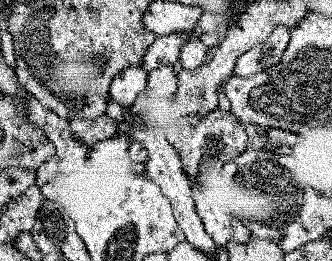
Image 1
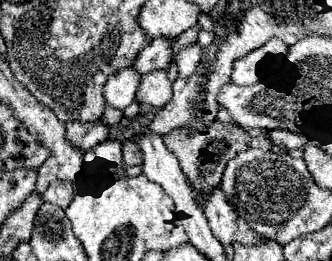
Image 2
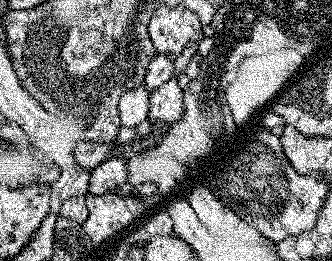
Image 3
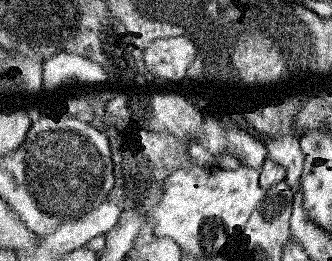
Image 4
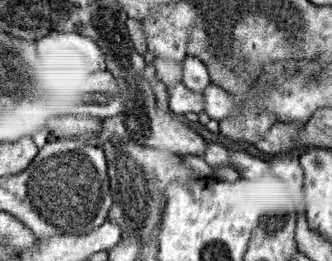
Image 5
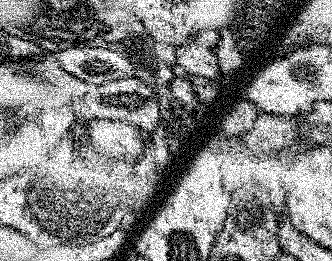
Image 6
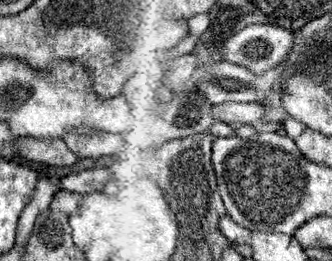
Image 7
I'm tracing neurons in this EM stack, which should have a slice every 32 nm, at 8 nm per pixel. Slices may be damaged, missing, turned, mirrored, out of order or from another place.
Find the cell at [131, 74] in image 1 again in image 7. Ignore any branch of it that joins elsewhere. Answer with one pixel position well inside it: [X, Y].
[36, 104]

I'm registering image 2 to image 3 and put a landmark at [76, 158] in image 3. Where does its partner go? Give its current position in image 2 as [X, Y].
[65, 142]

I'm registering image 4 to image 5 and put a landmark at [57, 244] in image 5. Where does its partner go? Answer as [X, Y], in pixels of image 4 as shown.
[53, 236]

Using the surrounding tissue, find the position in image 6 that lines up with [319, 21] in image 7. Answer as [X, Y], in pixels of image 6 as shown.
[25, 42]

